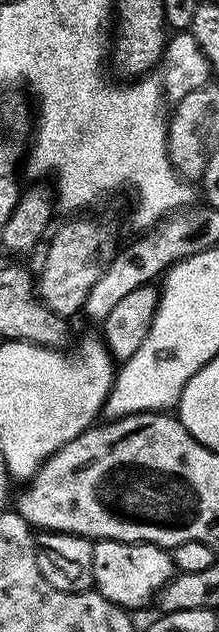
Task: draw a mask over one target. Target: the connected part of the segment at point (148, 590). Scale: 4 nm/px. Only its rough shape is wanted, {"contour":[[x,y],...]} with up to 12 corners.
{"contour":[[99,540],[93,582],[134,610],[175,575],[158,544]]}

